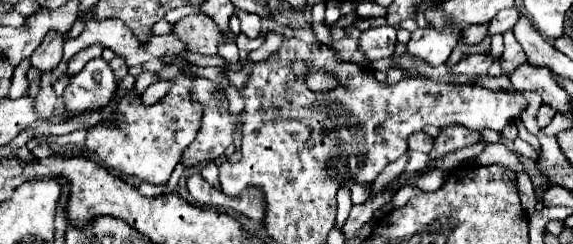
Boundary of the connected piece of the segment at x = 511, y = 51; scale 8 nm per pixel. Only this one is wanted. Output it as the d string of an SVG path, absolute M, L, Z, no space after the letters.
M505 31L503 37L505 37L505 51L503 51L501 67L503 67L503 71L511 71L513 67L523 65L527 59L525 59L525 53L523 53L521 45L515 41L511 31Z

